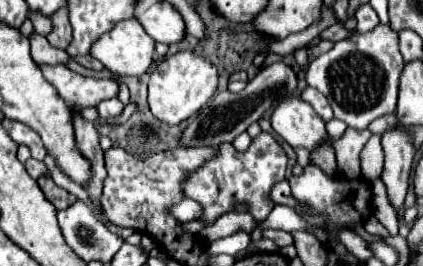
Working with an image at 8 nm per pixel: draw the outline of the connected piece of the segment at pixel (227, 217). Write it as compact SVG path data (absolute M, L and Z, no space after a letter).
M225 213L225 215L221 215L213 225L209 225L207 229L203 229L201 235L203 235L207 241L213 241L213 239L219 239L219 237L227 237L227 235L231 235L233 231L239 231L239 229L245 229L247 233L251 233L255 225L257 225L257 221L255 221L251 215Z

